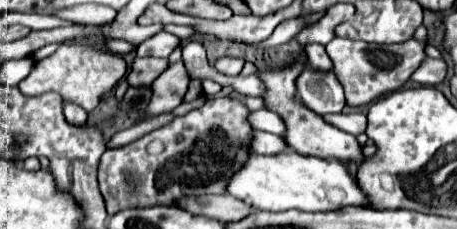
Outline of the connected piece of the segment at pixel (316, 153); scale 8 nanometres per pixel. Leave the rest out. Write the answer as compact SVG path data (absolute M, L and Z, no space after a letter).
M301 47L299 57L293 63L289 63L287 67L273 69L273 71L257 71L255 73L265 85L265 93L261 95L261 99L265 101L265 109L275 111L283 119L283 123L285 123L283 139L299 155L313 155L313 157L323 157L323 159L349 159L349 161L361 163L363 155L361 155L361 147L359 147L357 139L353 135L329 125L327 121L323 121L321 115L317 115L311 109L307 109L295 97L295 79L305 69L305 65L307 65L307 55L305 55L305 47Z

